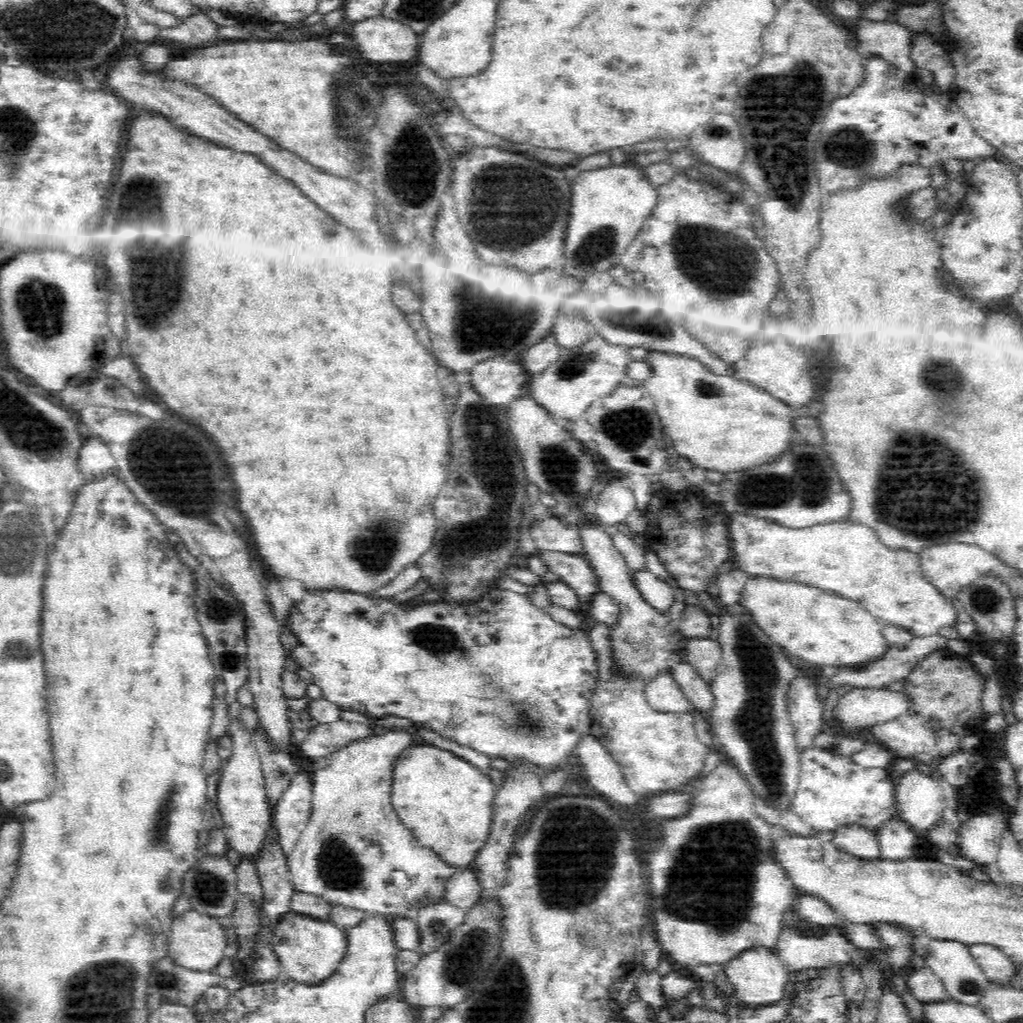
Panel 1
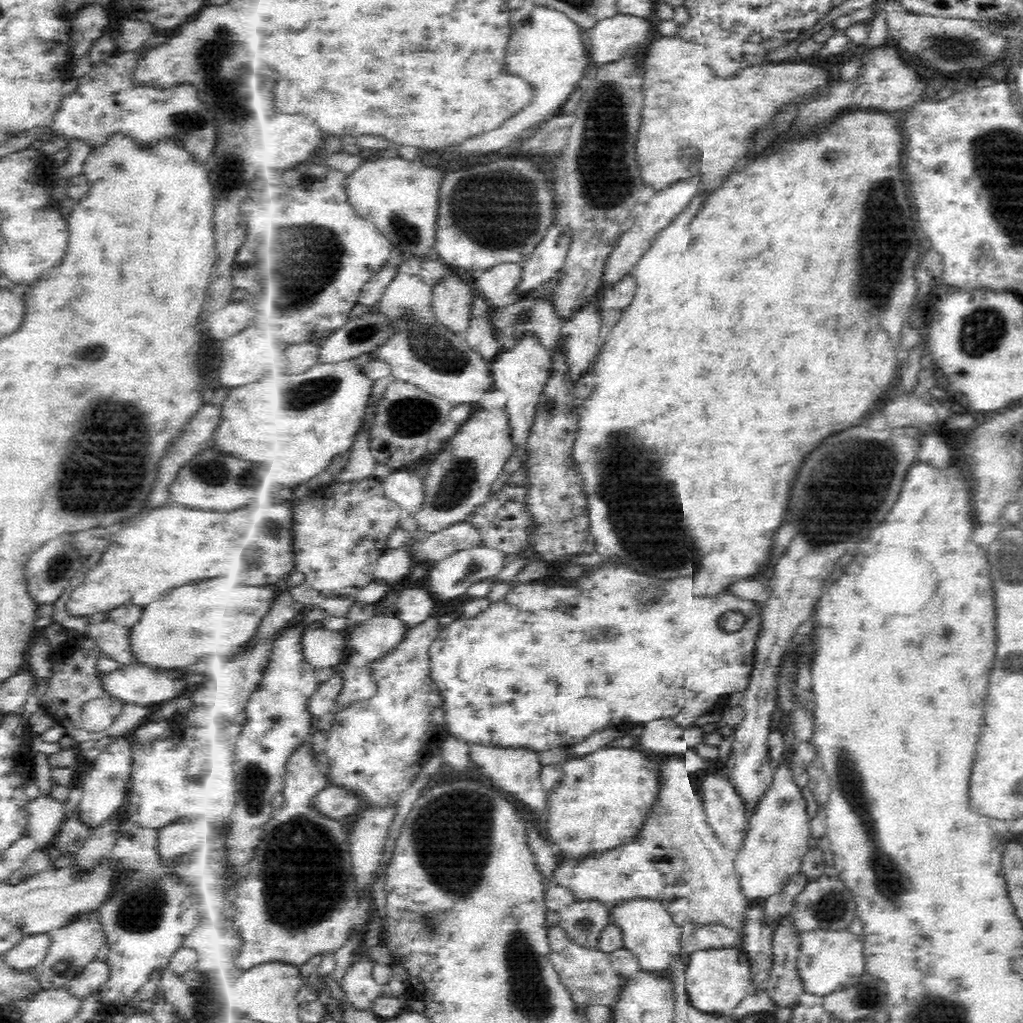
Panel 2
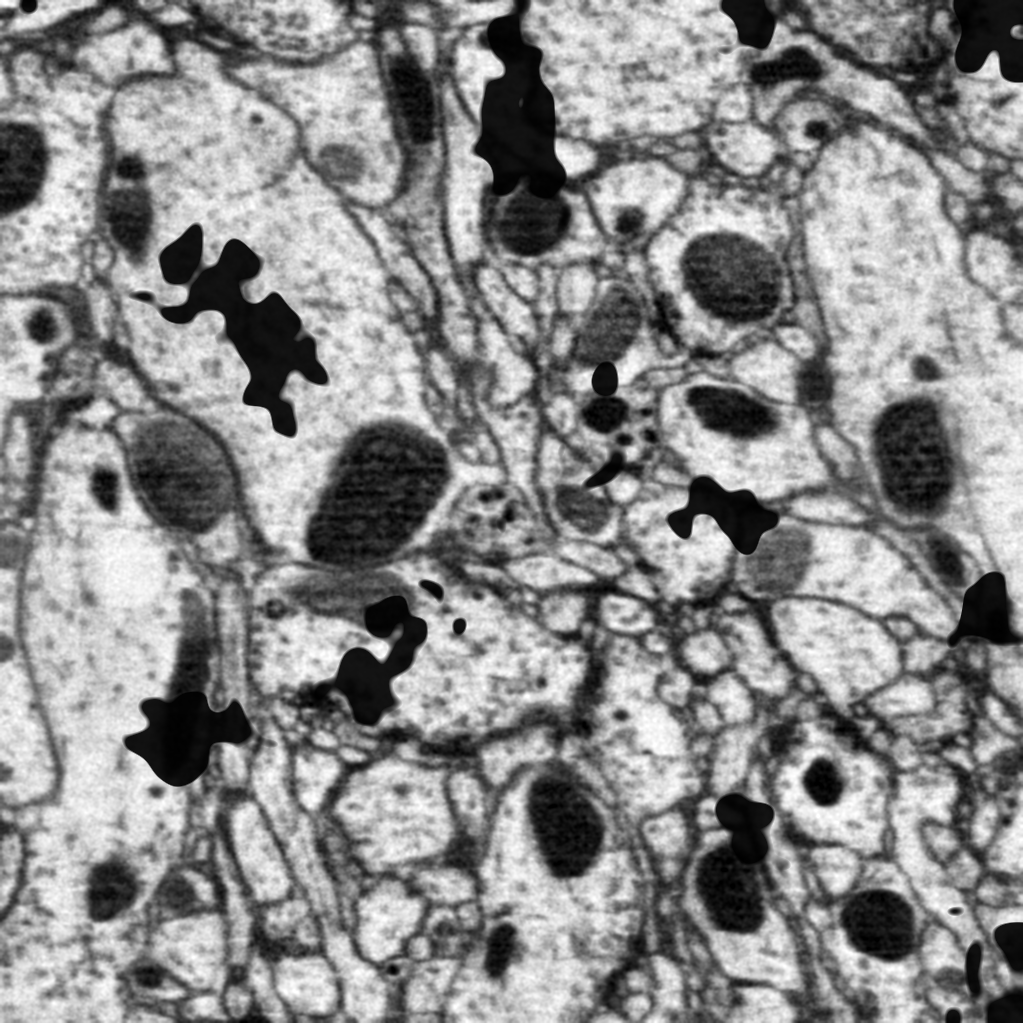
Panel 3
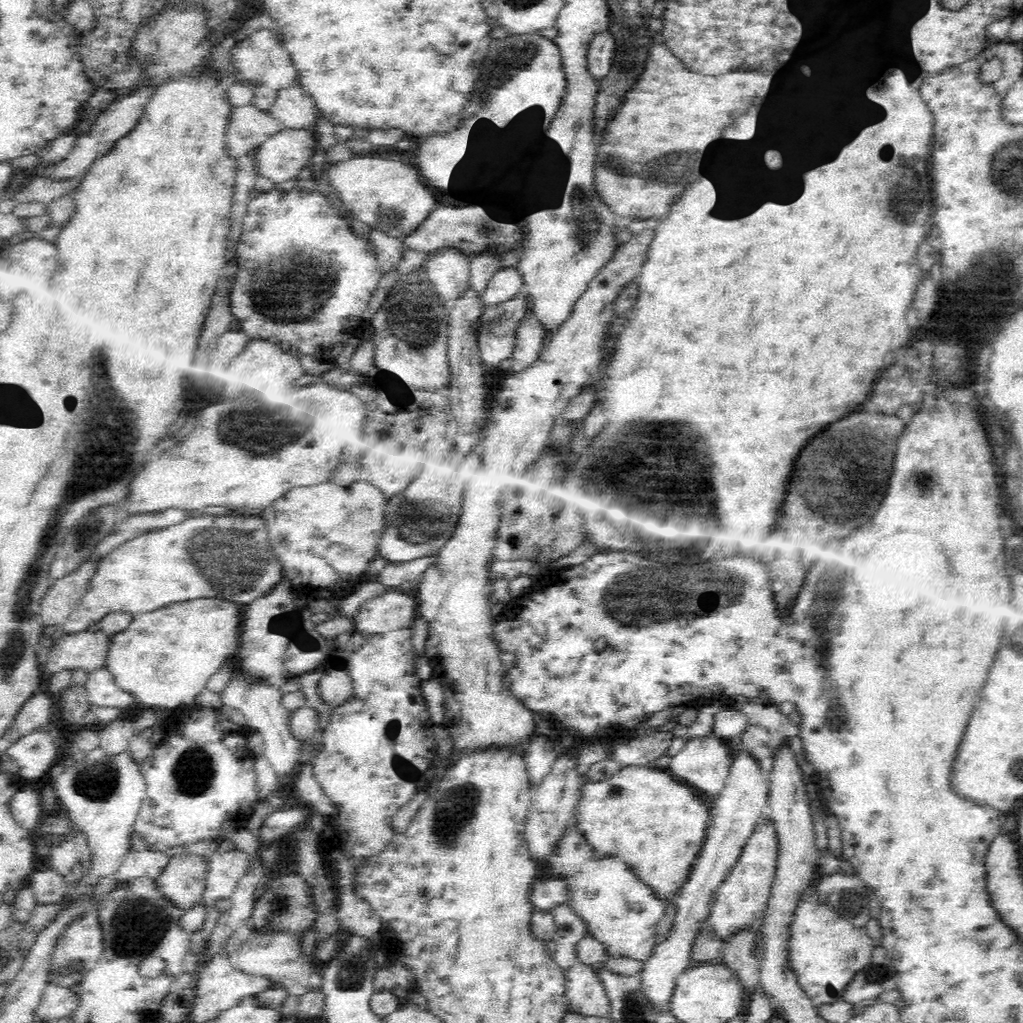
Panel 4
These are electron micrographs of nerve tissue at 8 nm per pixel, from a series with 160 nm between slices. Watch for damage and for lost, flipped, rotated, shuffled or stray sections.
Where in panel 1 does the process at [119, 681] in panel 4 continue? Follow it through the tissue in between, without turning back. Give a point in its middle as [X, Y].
[808, 623]

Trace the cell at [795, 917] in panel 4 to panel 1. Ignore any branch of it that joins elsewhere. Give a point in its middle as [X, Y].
[197, 942]

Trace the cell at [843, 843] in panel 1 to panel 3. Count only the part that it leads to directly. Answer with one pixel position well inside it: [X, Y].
[837, 869]

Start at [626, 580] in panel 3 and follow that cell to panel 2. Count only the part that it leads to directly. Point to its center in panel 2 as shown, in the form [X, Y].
[391, 569]

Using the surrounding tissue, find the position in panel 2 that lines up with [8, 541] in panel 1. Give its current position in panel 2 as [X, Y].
[1019, 556]

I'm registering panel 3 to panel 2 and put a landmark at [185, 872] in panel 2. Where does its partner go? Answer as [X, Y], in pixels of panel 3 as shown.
[839, 888]

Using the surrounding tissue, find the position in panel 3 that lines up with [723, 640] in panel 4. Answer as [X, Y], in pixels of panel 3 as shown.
[293, 642]

